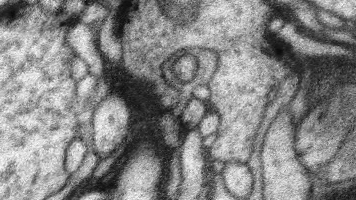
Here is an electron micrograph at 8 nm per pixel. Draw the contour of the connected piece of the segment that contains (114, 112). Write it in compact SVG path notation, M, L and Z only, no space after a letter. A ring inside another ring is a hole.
M110 93L92 109L92 151L96 151L102 159L110 155L130 131L130 105L128 101L118 95Z

